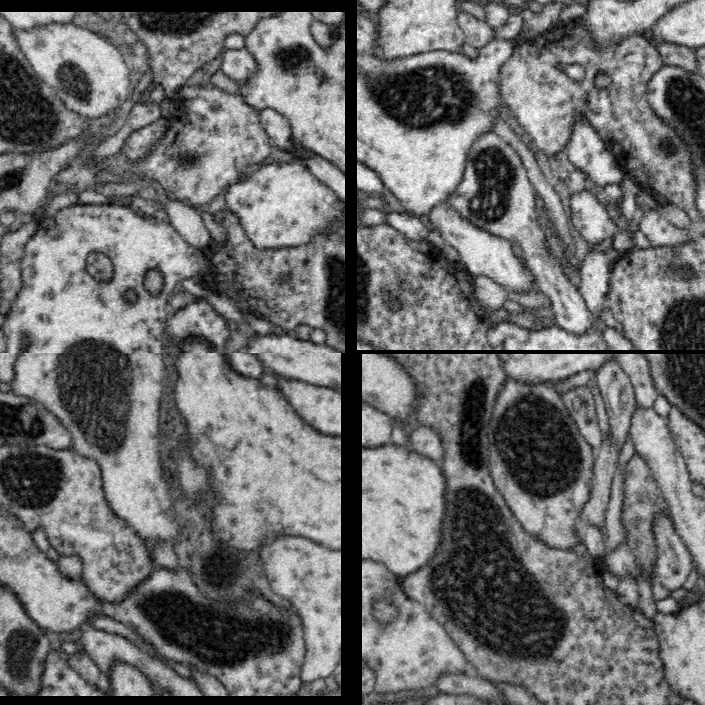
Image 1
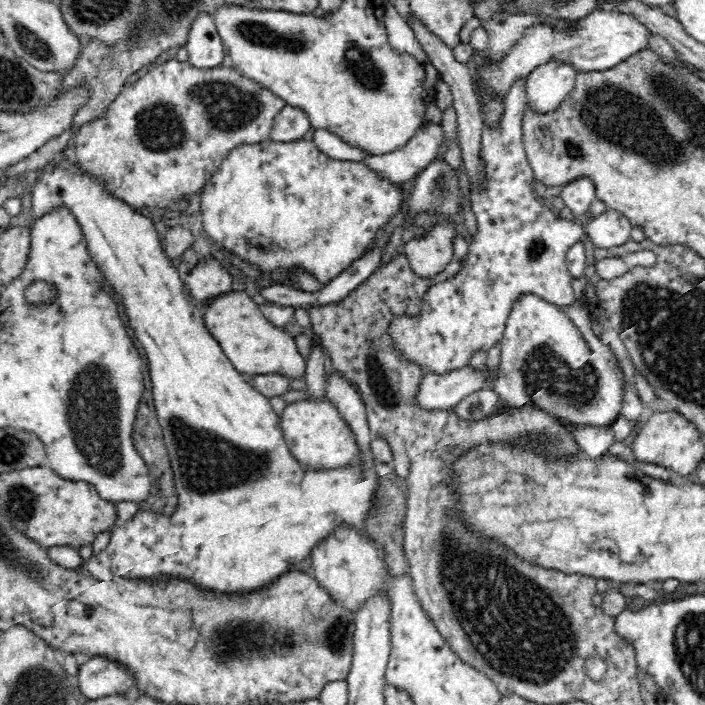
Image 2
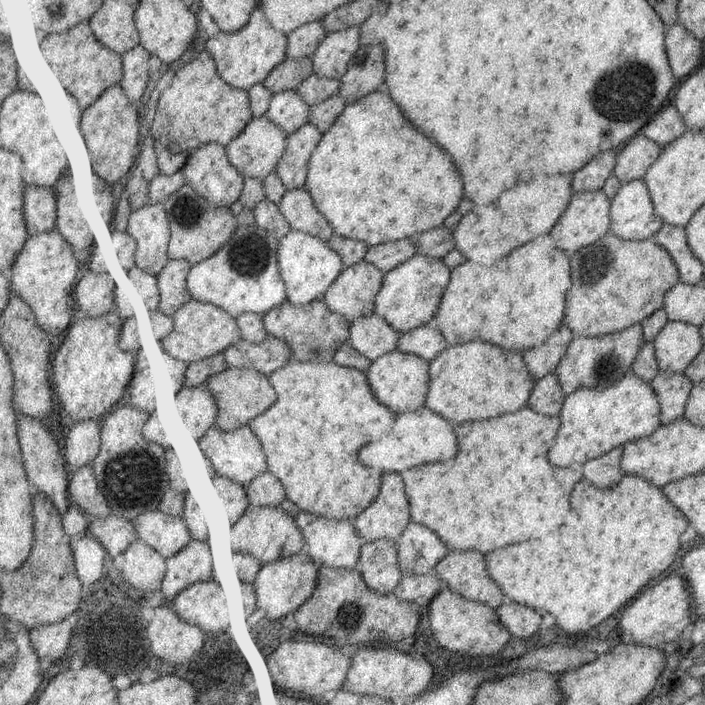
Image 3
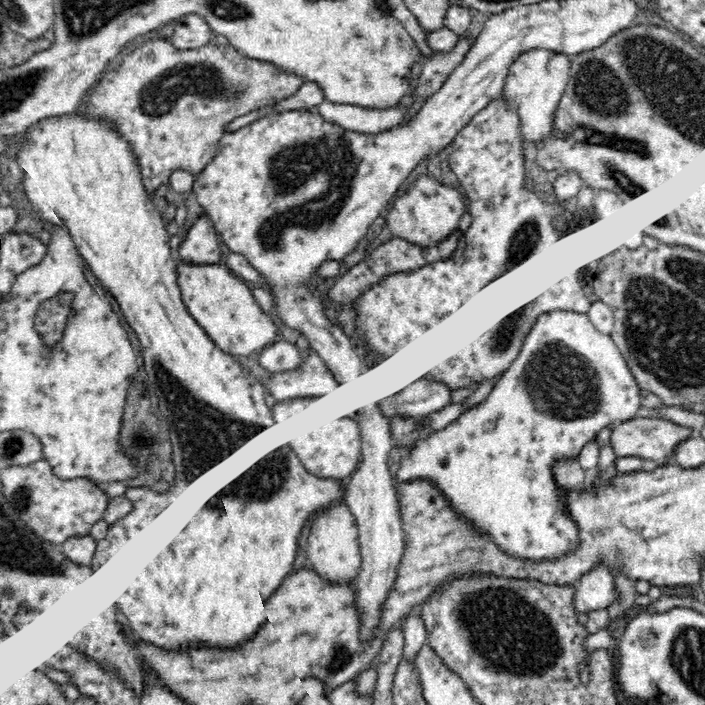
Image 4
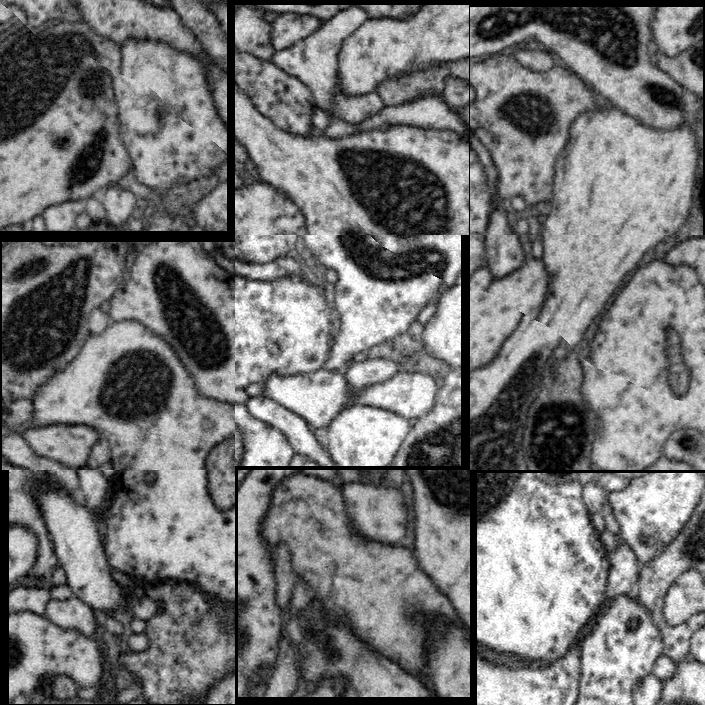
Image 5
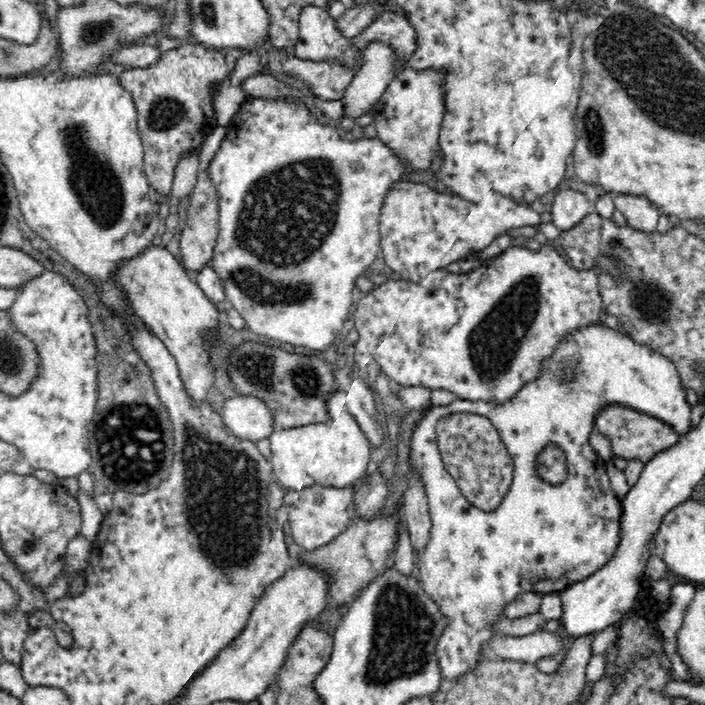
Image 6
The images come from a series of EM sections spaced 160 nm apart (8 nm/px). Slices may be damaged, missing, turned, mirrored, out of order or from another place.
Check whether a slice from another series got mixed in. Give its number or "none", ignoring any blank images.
3

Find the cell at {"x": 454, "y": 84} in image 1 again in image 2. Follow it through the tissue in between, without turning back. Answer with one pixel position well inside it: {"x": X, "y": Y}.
{"x": 340, "y": 69}

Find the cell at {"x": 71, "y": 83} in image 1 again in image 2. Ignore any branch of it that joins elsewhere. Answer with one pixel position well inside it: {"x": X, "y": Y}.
{"x": 35, "y": 30}

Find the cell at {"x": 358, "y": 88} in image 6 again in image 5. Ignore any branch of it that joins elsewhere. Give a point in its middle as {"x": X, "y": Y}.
{"x": 313, "y": 61}

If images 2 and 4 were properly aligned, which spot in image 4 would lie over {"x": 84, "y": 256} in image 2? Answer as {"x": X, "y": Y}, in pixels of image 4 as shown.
{"x": 85, "y": 241}

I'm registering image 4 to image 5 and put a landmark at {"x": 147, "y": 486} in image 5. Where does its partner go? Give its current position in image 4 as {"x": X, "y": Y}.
{"x": 557, "y": 490}

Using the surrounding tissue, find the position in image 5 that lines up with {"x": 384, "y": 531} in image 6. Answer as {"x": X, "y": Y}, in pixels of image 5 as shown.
{"x": 321, "y": 527}

